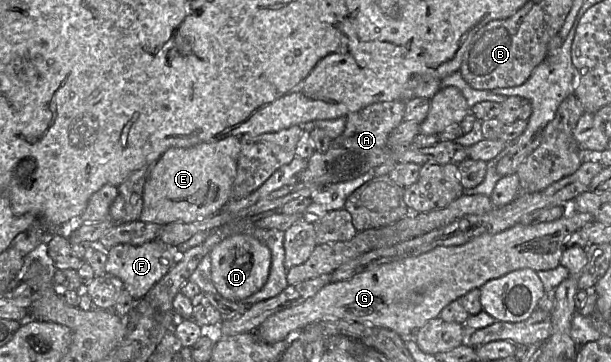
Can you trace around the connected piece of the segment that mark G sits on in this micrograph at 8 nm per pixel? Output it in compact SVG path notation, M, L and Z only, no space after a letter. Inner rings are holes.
M569 208L563 217L551 222L536 225L515 226L496 234L482 234L459 246L436 247L433 250L412 257L398 259L381 264L375 268L359 273L354 277L329 283L314 296L295 306L289 307L267 318L255 331L257 337L267 343L276 343L291 339L295 333L306 326L323 320L344 320L390 329L404 340L414 339L418 330L429 320L439 317L443 308L459 297L475 288L480 288L486 282L500 278L509 272L519 269L532 269L535 272L547 271L560 265L567 239L587 223L594 221L590 213L578 213ZM427 284L433 284L433 291L424 295L421 303L412 303L412 293L418 292Z

